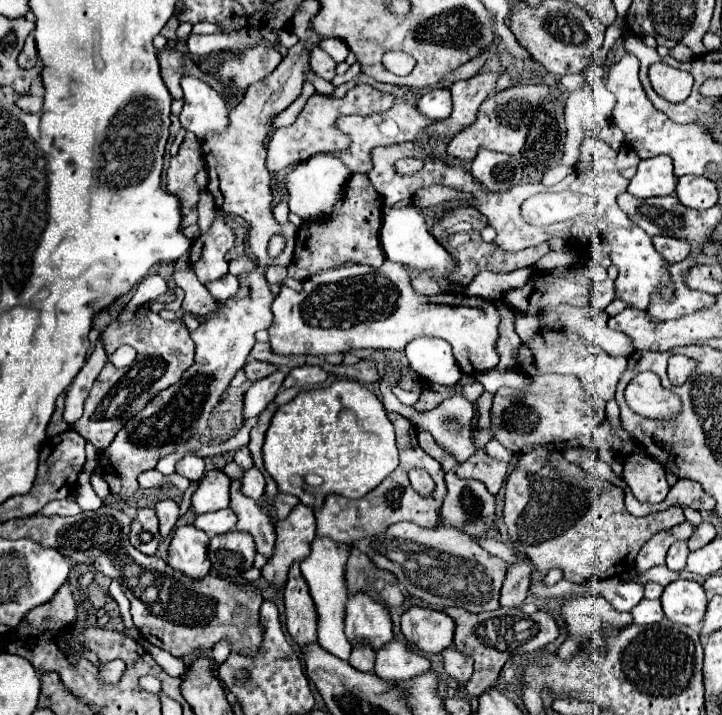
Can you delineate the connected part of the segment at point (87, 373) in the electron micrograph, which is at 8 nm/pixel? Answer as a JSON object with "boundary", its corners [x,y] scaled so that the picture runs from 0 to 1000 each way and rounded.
{"boundary":[[[141,476],[136,478],[133,490],[127,492],[127,498],[119,503],[116,515],[108,520],[108,526],[102,529],[100,540],[94,543],[91,548],[91,559],[89,559],[89,590],[100,593],[105,590],[111,582],[114,582],[114,573],[116,573],[116,562],[125,551],[125,543],[133,531],[133,526],[139,523],[141,512],[147,509],[147,495],[144,495],[144,487],[141,487]]]}

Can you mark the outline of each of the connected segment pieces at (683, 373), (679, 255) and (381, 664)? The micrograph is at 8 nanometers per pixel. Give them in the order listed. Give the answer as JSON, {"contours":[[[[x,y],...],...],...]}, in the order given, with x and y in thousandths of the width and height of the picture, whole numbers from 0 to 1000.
{"contours":[[[[928,498],[925,503],[925,529],[934,540],[942,540],[953,531],[953,526],[964,517],[967,506],[953,498]]],[[[906,330],[903,341],[911,350],[911,355],[922,366],[928,366],[928,369],[945,366],[956,355],[956,350],[958,350],[953,338],[947,338],[947,336],[931,336],[931,333],[920,333],[920,330]]],[[[537,898],[521,909],[518,943],[535,954],[554,954],[579,945],[596,934],[596,923],[562,898]]]]}

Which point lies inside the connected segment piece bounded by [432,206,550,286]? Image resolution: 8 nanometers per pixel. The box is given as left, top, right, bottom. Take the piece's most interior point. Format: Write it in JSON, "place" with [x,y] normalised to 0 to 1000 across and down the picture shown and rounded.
{"place":[636,323]}

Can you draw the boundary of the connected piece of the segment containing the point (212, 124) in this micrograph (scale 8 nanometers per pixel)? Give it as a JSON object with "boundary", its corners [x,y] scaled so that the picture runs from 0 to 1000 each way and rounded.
{"boundary":[[[271,106],[252,109],[255,151],[249,157],[252,179],[280,193],[285,185],[305,185],[316,173],[316,151],[310,134]]]}

